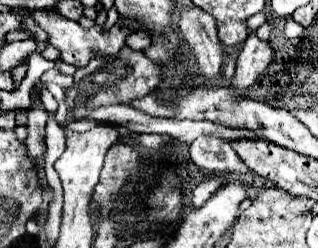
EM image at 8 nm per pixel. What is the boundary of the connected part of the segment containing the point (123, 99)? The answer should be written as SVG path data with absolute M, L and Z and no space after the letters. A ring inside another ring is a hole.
M122 47L114 57L92 59L86 67L74 73L74 85L66 89L68 109L96 109L102 105L126 105L134 99L142 99L154 91L162 81L162 65L150 61L142 51Z

